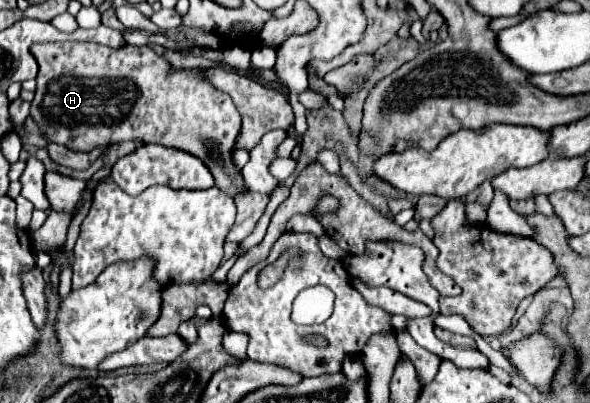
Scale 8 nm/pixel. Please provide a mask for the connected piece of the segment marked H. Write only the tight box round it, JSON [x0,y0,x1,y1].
[31,41,245,195]

